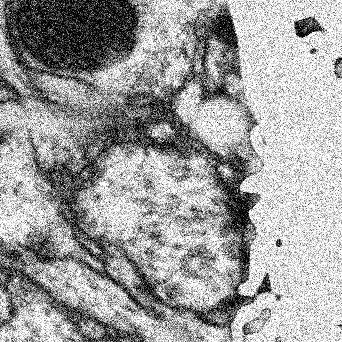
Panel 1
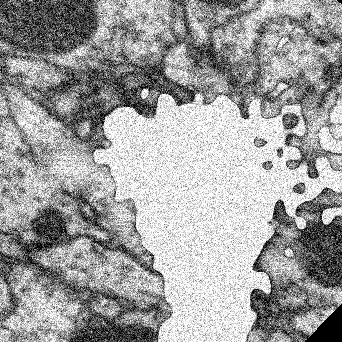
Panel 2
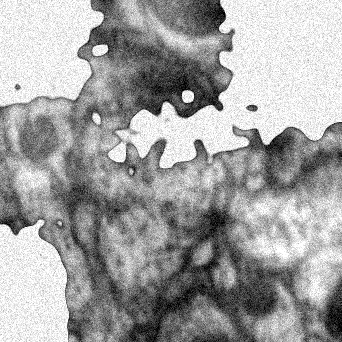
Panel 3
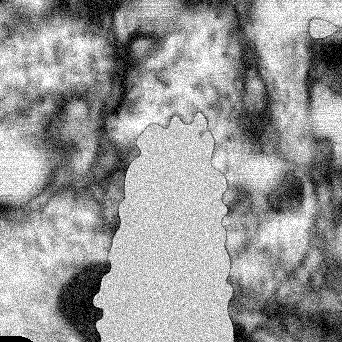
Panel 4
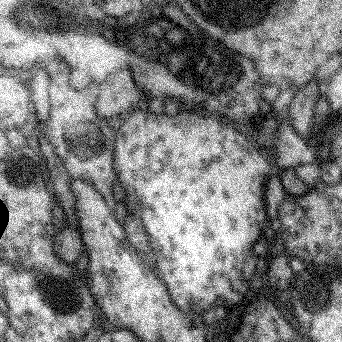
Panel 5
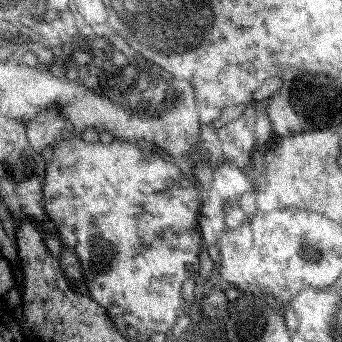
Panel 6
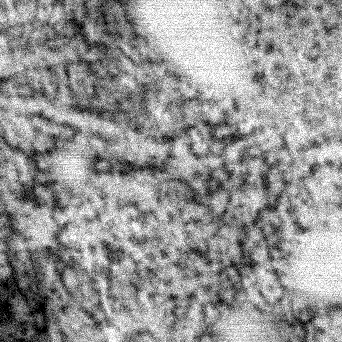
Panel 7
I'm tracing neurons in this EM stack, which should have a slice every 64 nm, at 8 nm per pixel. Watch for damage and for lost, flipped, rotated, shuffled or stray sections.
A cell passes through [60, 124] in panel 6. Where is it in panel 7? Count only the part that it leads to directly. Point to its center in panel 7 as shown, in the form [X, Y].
[49, 166]

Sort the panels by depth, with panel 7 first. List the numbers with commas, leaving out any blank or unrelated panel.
7, 6, 5, 4, 3, 2, 1

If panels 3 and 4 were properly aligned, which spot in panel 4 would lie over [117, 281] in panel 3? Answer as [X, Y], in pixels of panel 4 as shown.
[231, 37]

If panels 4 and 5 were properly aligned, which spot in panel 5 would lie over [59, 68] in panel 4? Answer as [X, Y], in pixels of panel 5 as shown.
[332, 206]

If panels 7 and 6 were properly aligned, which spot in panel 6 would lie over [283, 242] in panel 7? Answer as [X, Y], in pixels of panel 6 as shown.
[268, 225]

